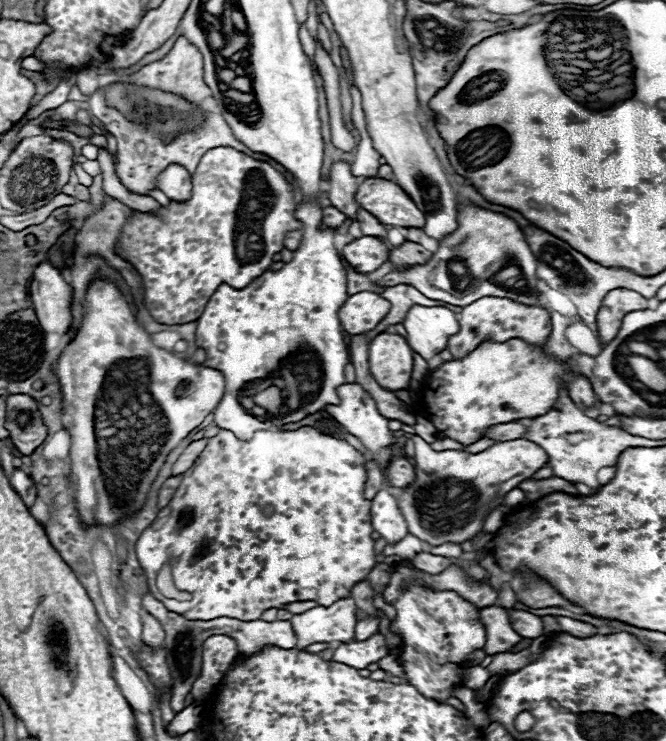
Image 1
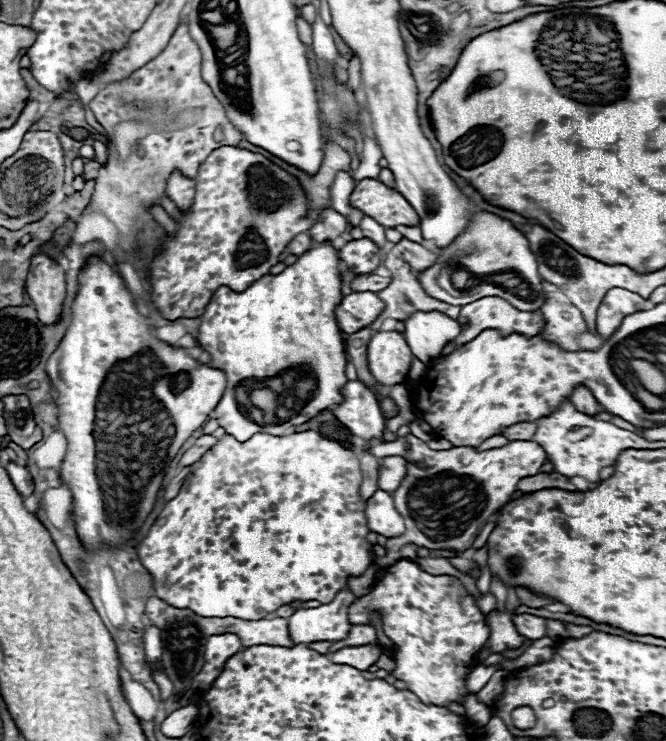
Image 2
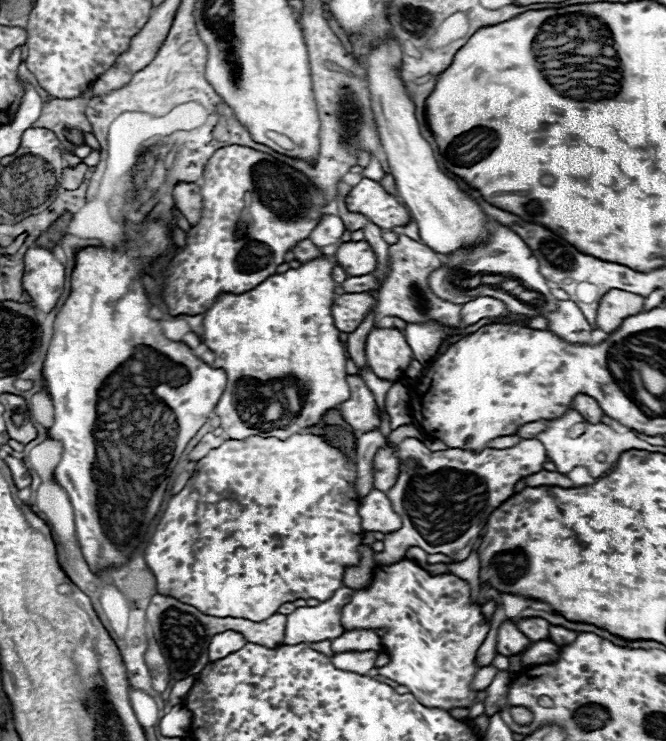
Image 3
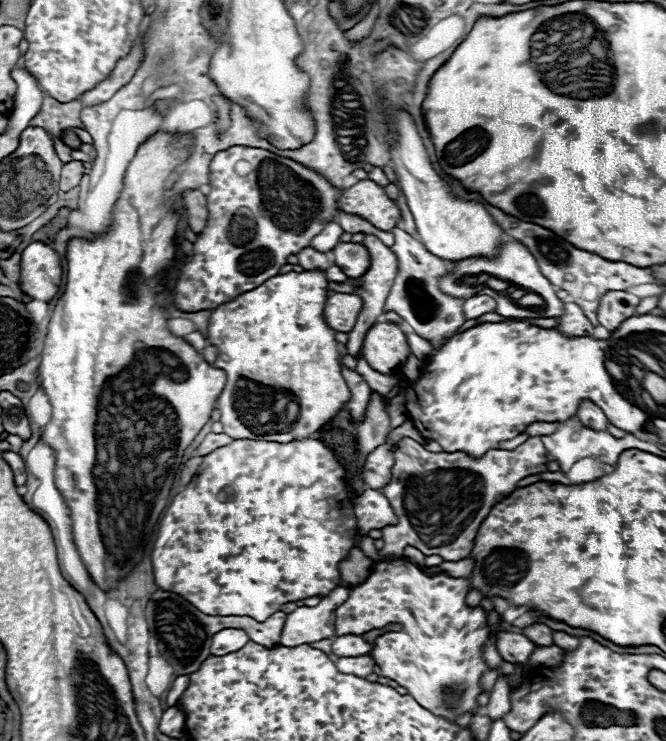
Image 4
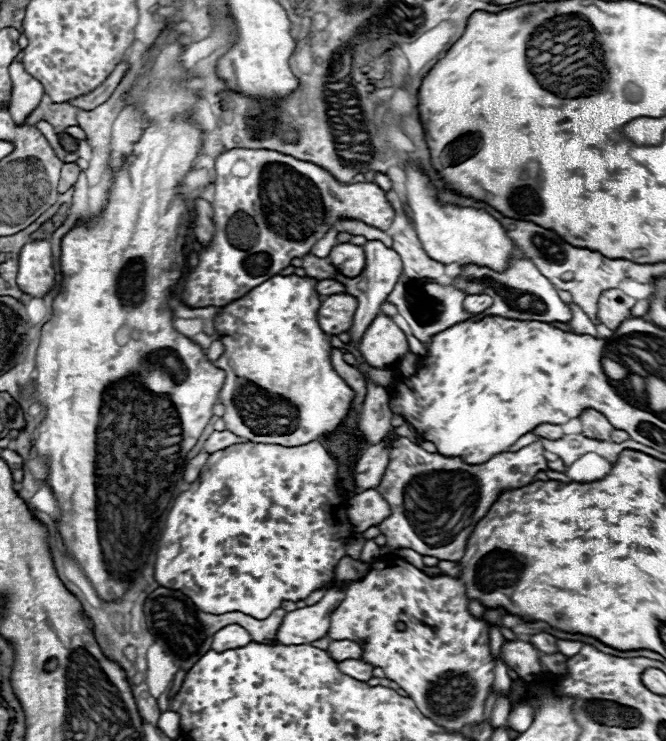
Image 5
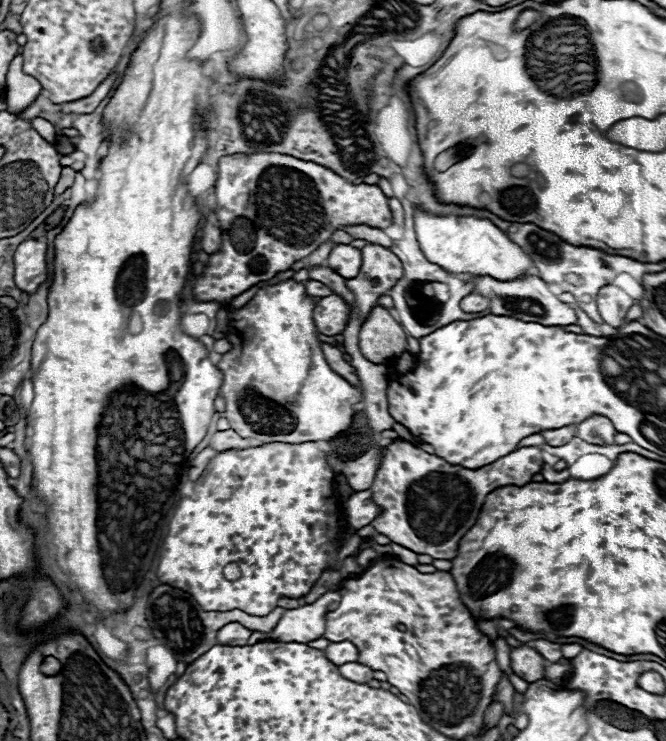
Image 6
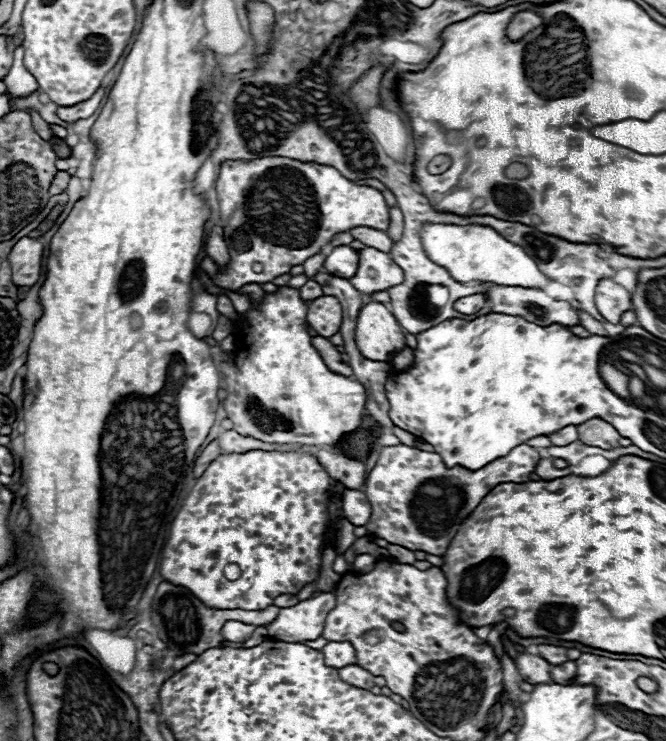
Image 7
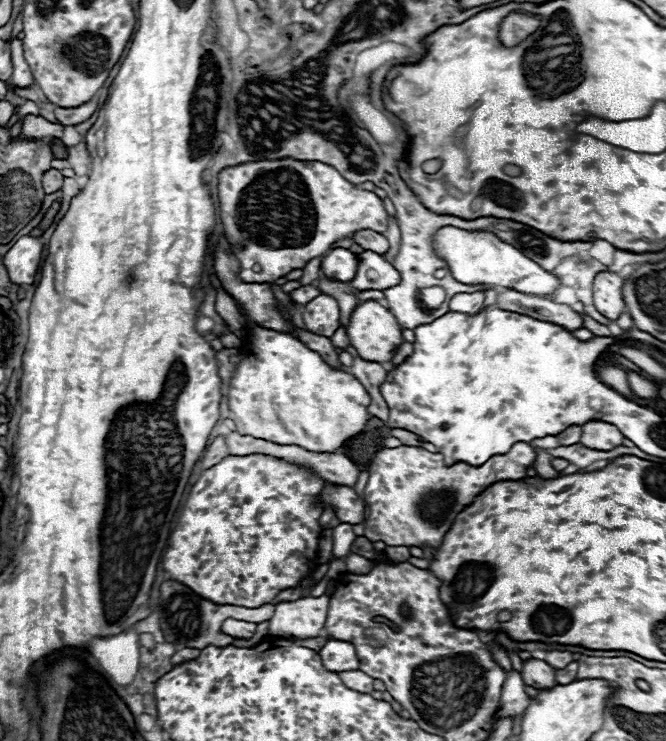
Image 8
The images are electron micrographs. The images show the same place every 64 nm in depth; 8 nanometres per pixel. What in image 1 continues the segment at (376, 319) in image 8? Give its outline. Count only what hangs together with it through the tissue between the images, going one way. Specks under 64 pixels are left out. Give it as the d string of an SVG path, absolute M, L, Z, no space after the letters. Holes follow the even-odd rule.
M378 334L368 344L368 364L374 380L386 390L406 390L414 368L412 354L412 348L402 336Z

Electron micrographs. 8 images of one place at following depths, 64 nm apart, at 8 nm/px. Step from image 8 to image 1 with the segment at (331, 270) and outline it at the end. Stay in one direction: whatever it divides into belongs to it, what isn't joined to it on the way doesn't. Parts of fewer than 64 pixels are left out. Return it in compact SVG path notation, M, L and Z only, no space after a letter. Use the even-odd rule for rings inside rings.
M362 236L342 248L342 256L348 260L348 264L362 274L378 270L384 262L388 262L388 252L386 242L376 238L376 236Z

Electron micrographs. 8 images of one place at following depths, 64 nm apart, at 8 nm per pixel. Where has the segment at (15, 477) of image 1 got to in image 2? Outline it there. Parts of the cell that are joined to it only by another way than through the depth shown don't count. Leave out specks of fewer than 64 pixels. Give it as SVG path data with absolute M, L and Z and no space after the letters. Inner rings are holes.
M10 462L10 464L6 466L6 470L8 470L8 476L10 476L14 488L16 488L24 498L34 492L34 482L32 482L32 478L30 478L28 468L22 468L22 466Z

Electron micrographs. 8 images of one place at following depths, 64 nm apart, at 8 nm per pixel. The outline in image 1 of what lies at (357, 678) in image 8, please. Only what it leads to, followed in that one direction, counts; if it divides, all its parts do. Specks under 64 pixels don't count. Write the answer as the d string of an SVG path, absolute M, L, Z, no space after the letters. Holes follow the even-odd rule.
M376 632L372 634L368 640L352 640L348 644L340 644L334 650L332 660L340 662L340 664L348 664L352 668L366 668L372 662L382 660L384 656L388 656L388 646L386 646L386 638Z

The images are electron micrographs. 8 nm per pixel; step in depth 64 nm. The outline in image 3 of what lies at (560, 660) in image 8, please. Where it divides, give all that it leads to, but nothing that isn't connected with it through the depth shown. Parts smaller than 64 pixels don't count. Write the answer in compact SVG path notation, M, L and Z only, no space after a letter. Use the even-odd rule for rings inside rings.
M522 618L516 622L516 626L520 628L520 632L524 632L524 636L528 636L532 642L538 640L548 640L548 628L550 624L544 618Z

